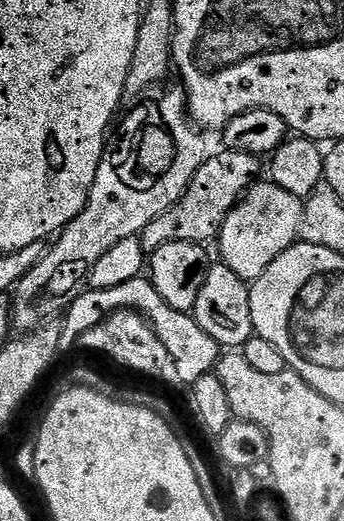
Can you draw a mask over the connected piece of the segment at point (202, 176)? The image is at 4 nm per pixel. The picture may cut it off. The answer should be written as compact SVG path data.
M226 148L220 151L220 154L208 153L182 196L143 229L141 241L144 251L150 252L174 242L211 244L218 239L219 229L225 224L231 209L260 177L261 165L260 159L254 158L249 152L233 152Z

